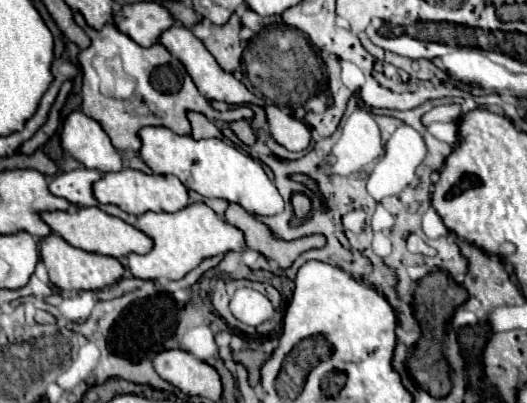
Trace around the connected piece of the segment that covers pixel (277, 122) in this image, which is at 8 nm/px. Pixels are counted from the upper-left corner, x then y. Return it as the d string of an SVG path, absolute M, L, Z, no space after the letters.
M264 106L268 114L268 124L270 124L270 134L272 138L282 144L288 150L306 150L310 144L310 128L304 120L298 120L278 106Z

